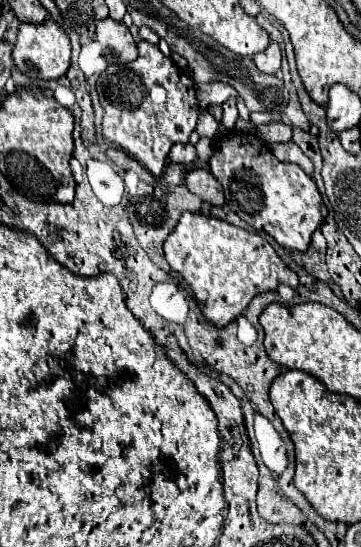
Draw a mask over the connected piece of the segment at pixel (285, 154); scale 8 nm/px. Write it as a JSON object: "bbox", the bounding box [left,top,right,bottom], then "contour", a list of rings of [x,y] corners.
{"bbox":[272,141,312,175],"contour":[[[288,141],[288,143],[276,143],[272,145],[272,153],[280,159],[280,161],[290,161],[296,163],[304,169],[304,173],[312,175],[312,161],[300,151],[300,147],[296,147],[296,143]]]}

